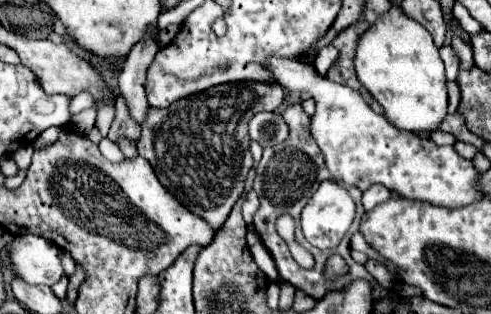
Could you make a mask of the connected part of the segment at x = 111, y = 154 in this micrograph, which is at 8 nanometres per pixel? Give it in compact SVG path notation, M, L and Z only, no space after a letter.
M103 138L99 143L100 152L105 158L111 162L120 162L124 158L124 154L121 152L118 146L115 143Z

